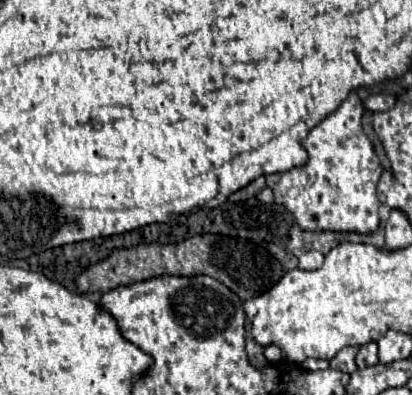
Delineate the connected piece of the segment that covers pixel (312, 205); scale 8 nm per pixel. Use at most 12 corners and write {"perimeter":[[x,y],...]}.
{"perimeter":[[352,91],[266,175],[302,229],[372,233],[382,167]]}

